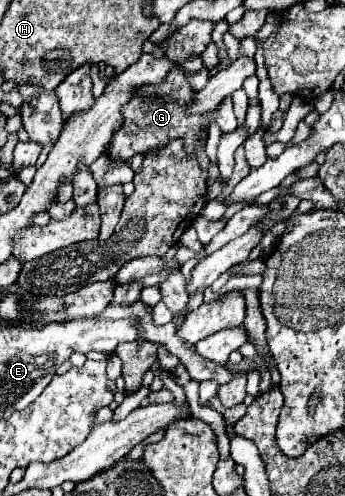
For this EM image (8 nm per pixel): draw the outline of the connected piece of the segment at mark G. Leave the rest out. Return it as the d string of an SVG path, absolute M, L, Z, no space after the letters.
M173 67L165 79L165 83L143 85L135 89L135 97L121 109L125 123L119 133L115 133L113 143L107 147L109 155L117 161L131 161L137 153L151 153L171 139L183 137L187 153L193 153L193 147L201 135L201 121L205 115L189 115L185 113L185 105L193 99L193 89L187 83L187 77L181 67Z

